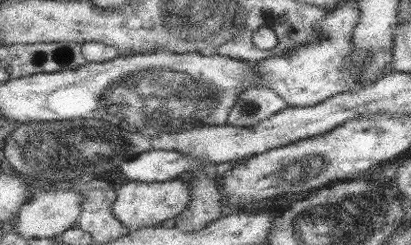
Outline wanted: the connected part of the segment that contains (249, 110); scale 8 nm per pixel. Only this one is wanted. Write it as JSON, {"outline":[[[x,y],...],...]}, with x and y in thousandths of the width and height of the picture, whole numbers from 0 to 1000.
{"outline":[[[620,355],[599,367],[560,465],[557,502],[579,518],[618,518],[669,461],[708,433],[667,363]]]}

